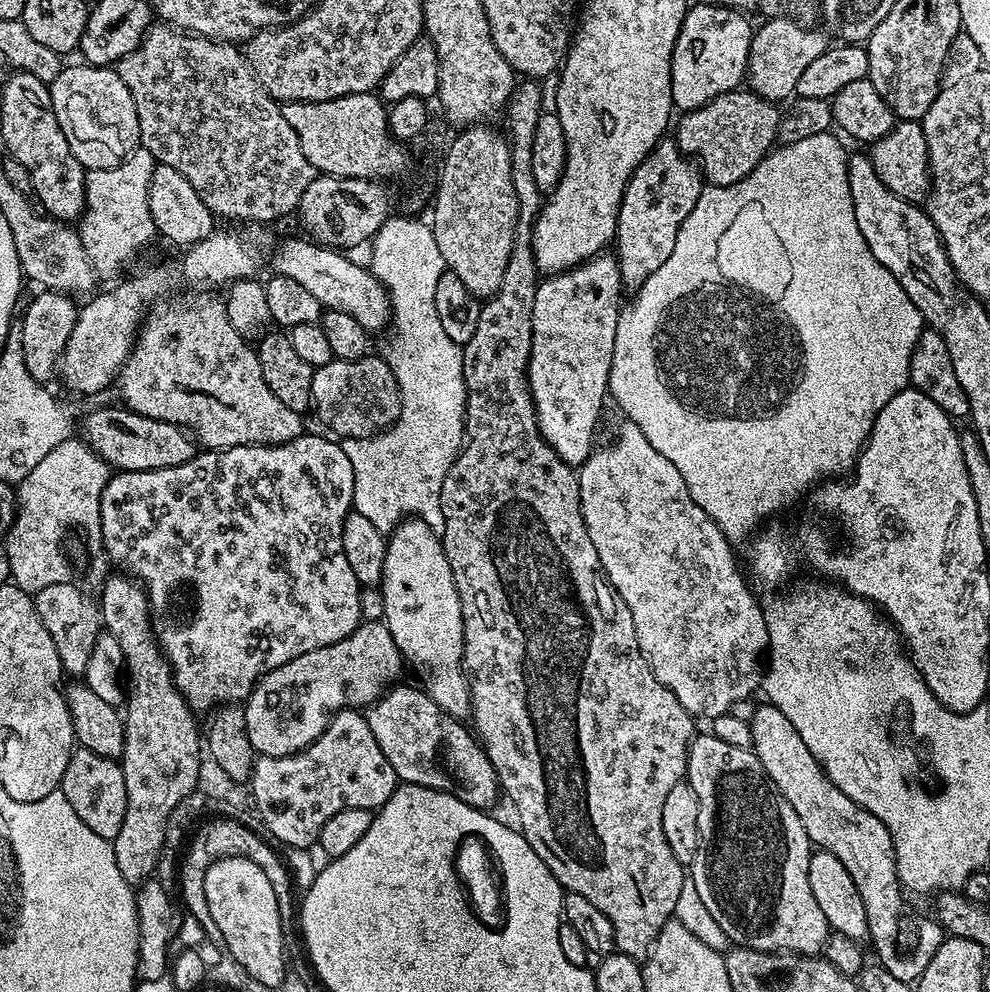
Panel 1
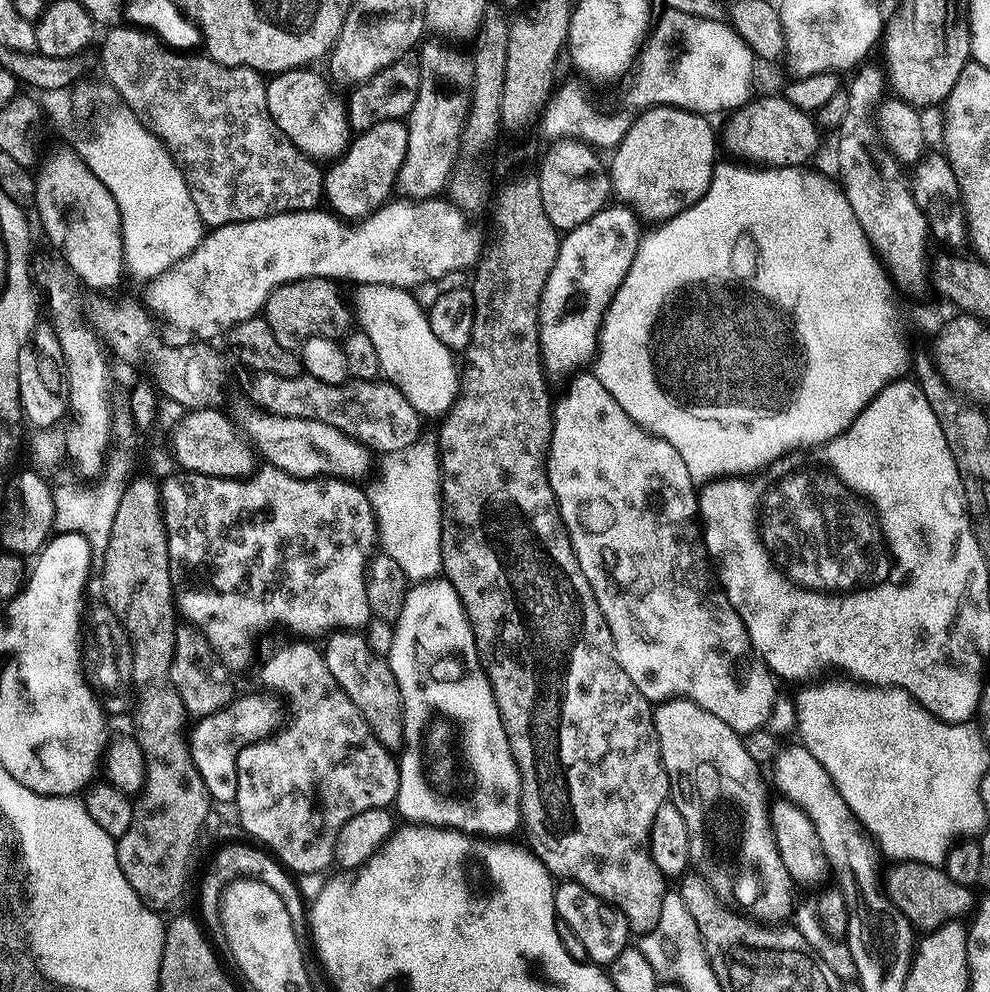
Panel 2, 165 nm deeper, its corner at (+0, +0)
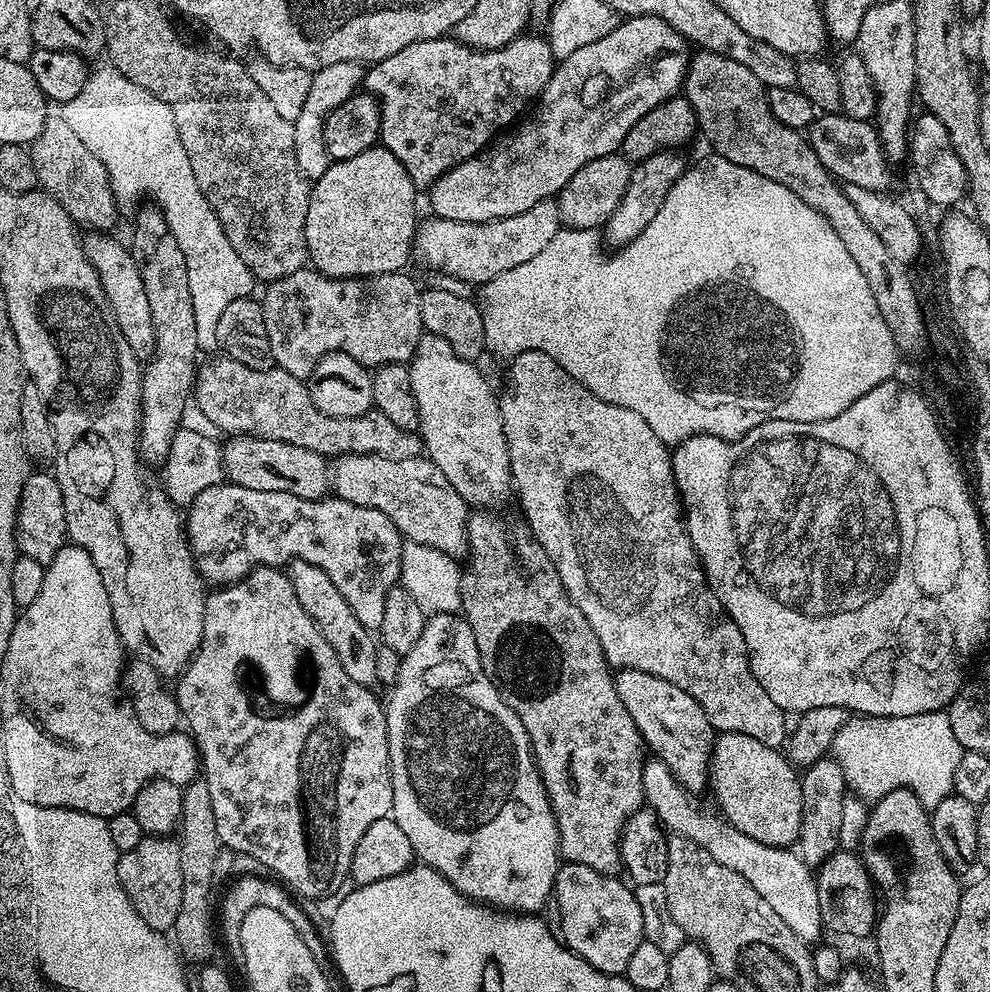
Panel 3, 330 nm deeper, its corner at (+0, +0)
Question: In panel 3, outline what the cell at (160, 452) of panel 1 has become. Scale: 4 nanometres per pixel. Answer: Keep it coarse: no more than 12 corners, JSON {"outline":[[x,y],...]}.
{"outline":[[257,436],[222,444],[225,477],[246,490],[322,500],[330,464]]}

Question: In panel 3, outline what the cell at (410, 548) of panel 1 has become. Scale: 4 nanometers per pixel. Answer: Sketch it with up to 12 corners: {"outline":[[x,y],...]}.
{"outline":[[463,615],[386,700],[391,819],[462,895],[543,913],[532,743]]}

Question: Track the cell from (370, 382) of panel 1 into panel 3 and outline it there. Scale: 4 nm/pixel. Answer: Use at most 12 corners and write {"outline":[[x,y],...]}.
{"outline":[[223,354],[194,404],[216,428],[326,458],[421,455],[378,411],[327,416],[305,381]]}

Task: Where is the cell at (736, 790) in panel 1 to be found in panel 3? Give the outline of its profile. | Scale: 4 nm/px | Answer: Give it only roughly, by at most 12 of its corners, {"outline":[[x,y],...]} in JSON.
{"outline":[[622,668],[618,698],[640,738],[693,794],[714,729],[674,682]]}

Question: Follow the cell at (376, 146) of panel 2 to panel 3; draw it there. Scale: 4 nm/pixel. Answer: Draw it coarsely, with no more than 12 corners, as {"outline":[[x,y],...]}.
{"outline":[[383,146],[329,163],[308,193],[311,267],[407,269],[416,183]]}

